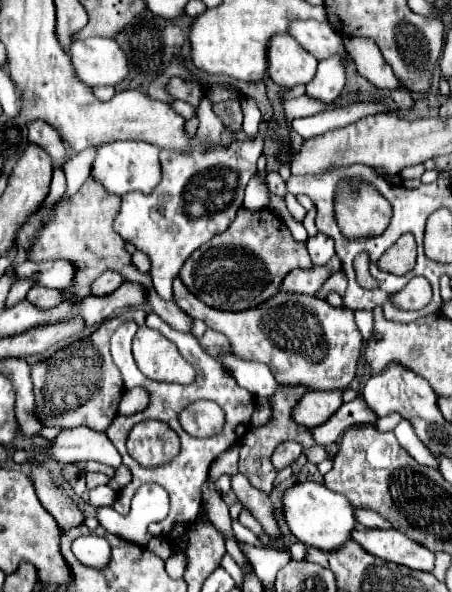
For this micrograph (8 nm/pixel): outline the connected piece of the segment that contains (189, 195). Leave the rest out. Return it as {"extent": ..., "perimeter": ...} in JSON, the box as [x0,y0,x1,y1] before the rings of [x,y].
{"extent":[113,131,267,301],"perimeter":[[[261,131],[255,141],[235,141],[227,151],[191,151],[191,155],[175,155],[173,151],[161,151],[159,157],[163,163],[163,179],[159,187],[155,187],[151,195],[143,195],[137,191],[123,195],[123,205],[115,217],[113,227],[127,243],[133,243],[139,251],[149,255],[153,287],[161,299],[173,301],[171,283],[175,275],[179,275],[179,269],[183,267],[187,257],[203,243],[211,241],[217,233],[223,233],[235,221],[237,211],[243,207],[243,193],[247,181],[257,173],[257,159],[263,151],[265,137],[267,133]]]}

